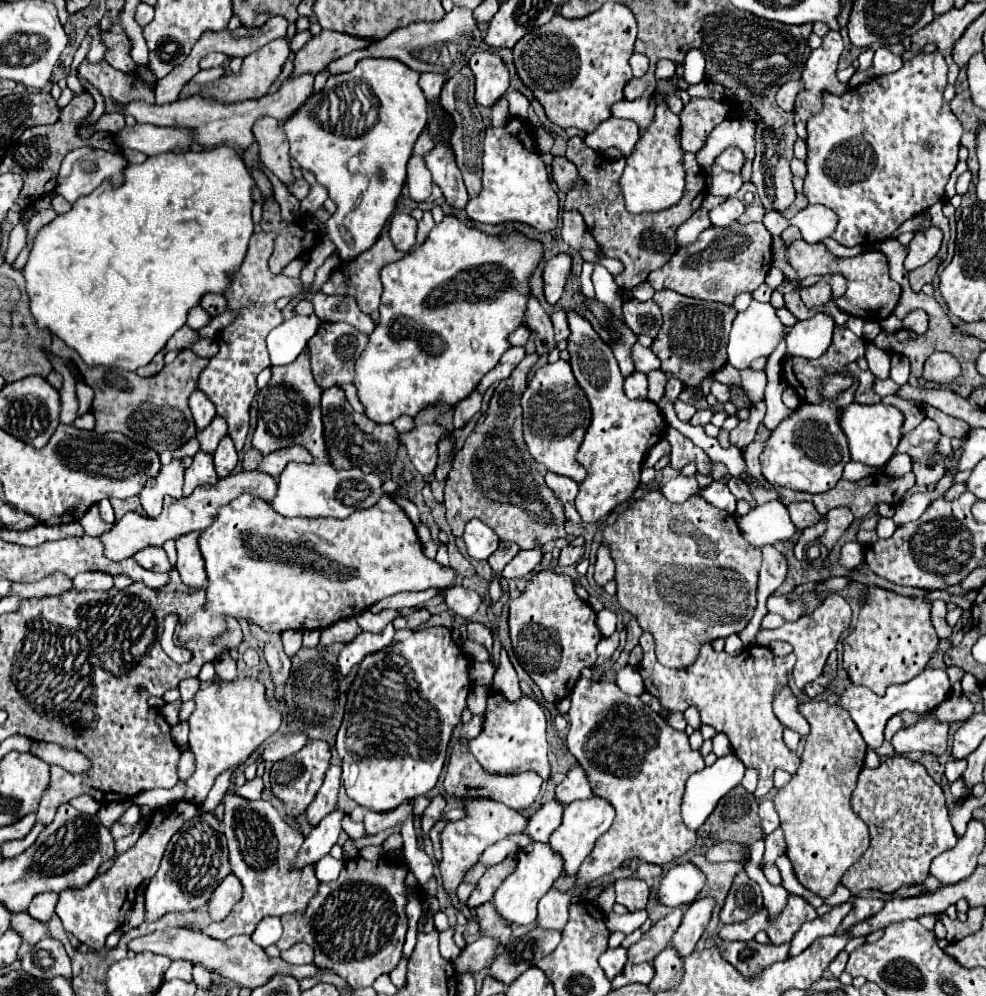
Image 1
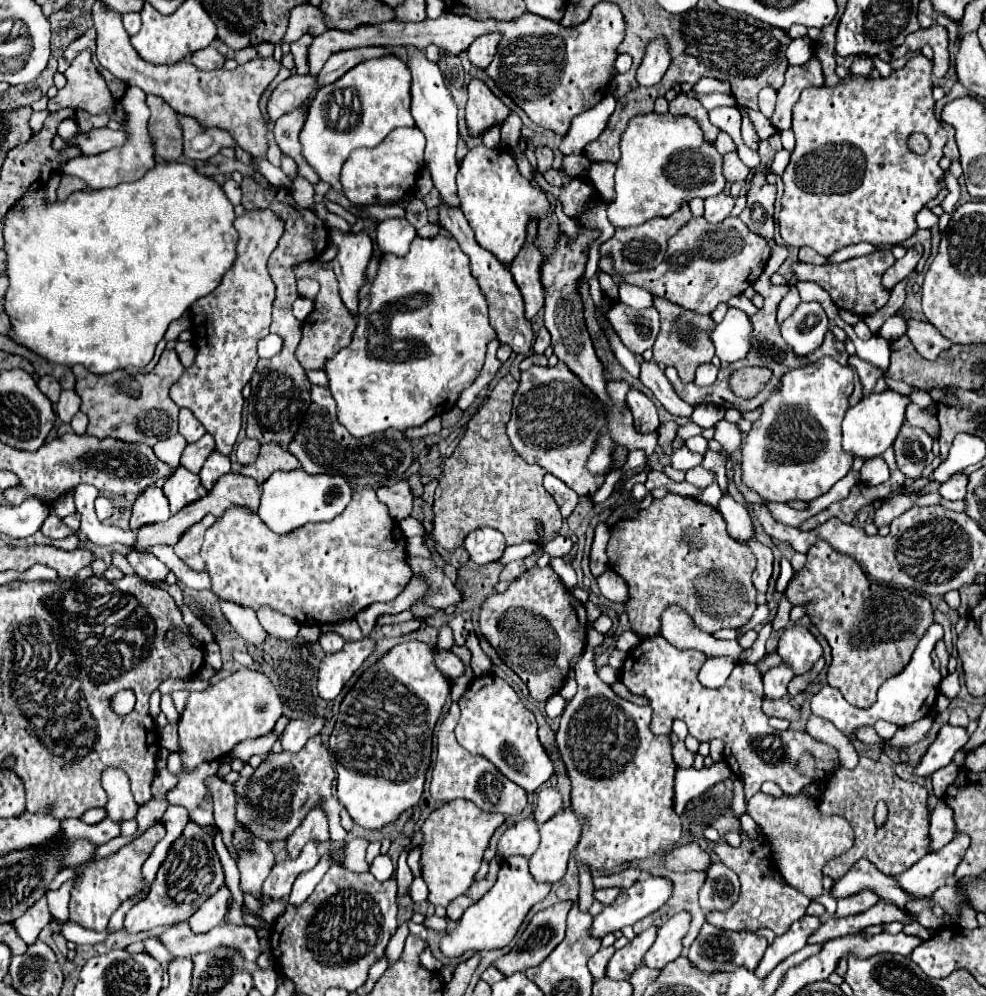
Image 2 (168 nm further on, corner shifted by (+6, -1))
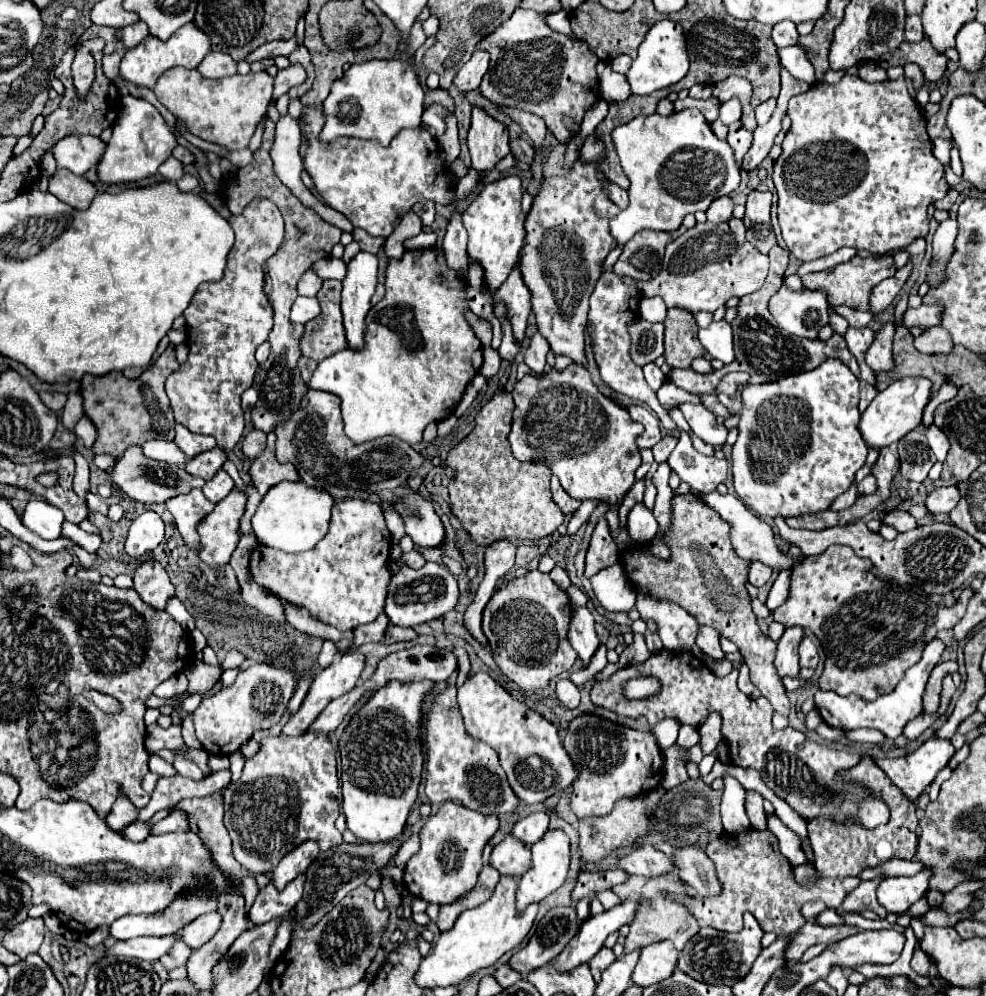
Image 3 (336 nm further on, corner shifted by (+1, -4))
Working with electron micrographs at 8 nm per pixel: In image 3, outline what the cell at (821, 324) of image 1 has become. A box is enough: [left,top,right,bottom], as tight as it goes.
[769,284,829,338]

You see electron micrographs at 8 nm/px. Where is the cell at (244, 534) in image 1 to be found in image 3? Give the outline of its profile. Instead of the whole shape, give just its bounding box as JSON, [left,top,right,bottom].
[251,500,389,630]

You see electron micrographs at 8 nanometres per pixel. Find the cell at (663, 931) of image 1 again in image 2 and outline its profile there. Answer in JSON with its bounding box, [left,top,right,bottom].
[606,927,658,979]

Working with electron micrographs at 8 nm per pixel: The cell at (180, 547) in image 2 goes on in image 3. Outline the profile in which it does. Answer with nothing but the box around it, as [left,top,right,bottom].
[199,486,247,566]

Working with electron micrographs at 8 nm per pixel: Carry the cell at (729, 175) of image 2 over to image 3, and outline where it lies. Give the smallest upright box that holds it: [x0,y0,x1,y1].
[727,120,751,166]

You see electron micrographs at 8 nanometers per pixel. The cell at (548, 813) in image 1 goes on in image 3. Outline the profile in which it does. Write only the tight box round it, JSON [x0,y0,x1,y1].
[489,836,531,878]

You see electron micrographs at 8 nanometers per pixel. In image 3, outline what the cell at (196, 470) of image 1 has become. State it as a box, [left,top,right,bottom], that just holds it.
[167,488,215,550]

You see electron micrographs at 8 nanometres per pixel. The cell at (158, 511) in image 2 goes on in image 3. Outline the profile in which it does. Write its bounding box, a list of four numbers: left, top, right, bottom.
[125,512,163,560]

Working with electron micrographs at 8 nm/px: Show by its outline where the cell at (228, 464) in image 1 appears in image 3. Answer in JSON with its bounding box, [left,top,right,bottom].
[203,470,235,504]

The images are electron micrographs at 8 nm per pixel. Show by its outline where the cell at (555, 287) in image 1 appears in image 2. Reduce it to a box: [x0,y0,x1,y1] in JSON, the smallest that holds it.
[510,241,544,319]

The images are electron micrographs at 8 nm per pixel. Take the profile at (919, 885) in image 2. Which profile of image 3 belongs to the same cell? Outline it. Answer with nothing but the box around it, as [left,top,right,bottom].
[877,870,929,914]

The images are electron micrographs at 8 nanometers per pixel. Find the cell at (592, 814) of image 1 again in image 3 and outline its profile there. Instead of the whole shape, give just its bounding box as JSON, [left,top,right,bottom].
[517,830,571,910]

